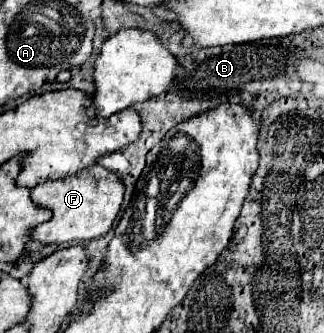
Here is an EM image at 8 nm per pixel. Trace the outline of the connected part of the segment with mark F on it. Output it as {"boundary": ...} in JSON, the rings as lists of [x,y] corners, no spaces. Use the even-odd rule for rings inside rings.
{"boundary":[[[97,164],[91,168],[83,168],[83,172],[77,172],[75,176],[37,184],[31,190],[31,200],[35,206],[51,210],[53,216],[51,220],[35,226],[29,238],[39,244],[67,244],[67,242],[73,244],[73,242],[89,242],[93,238],[105,236],[111,230],[115,216],[119,214],[123,192],[125,186],[117,178],[117,174]]]}

